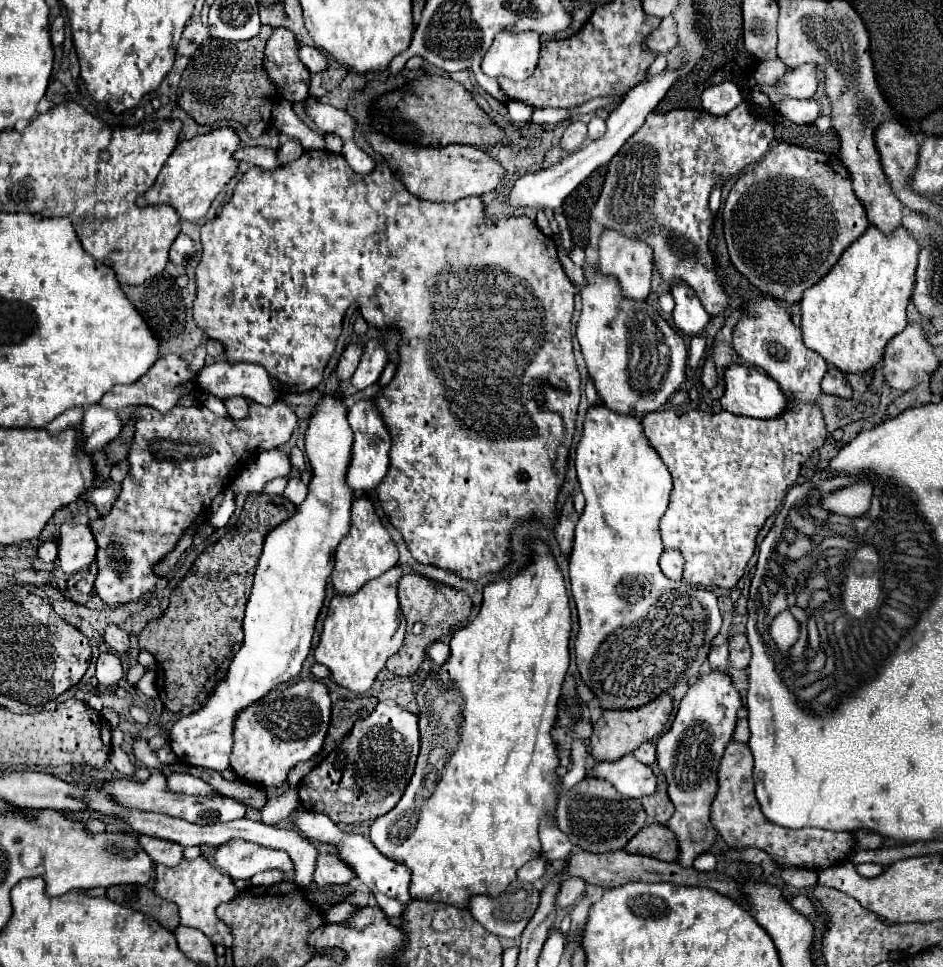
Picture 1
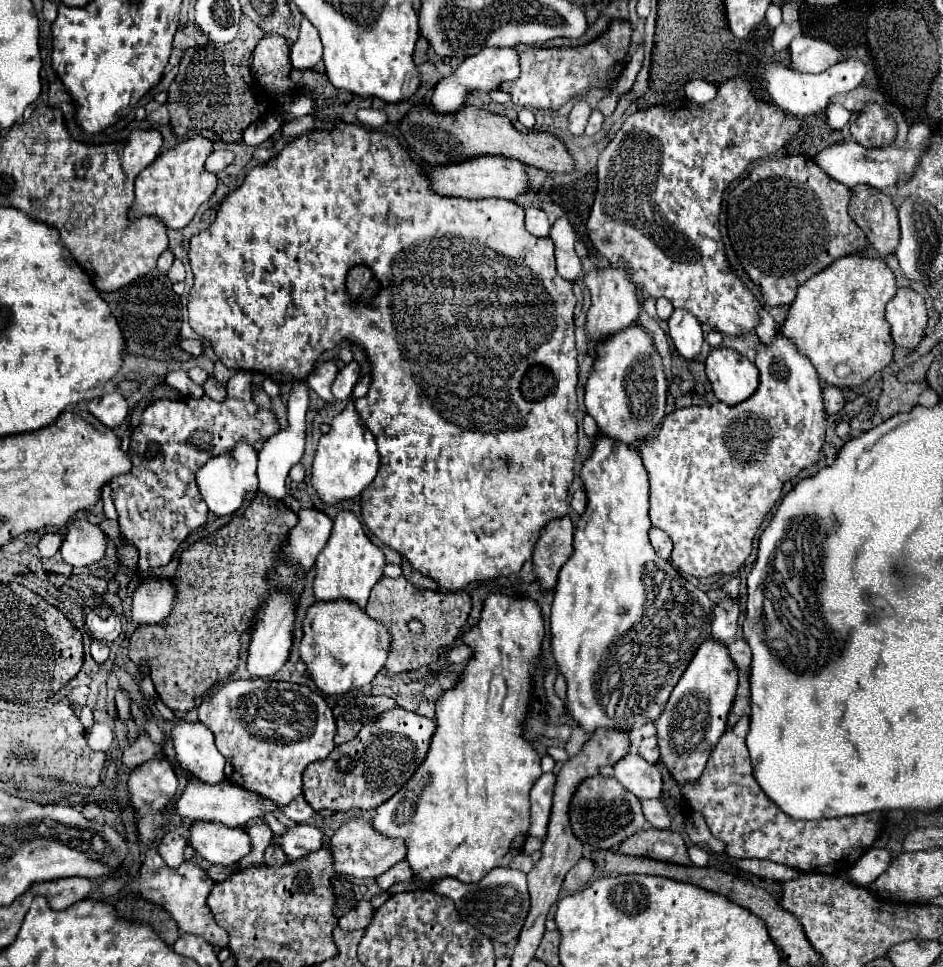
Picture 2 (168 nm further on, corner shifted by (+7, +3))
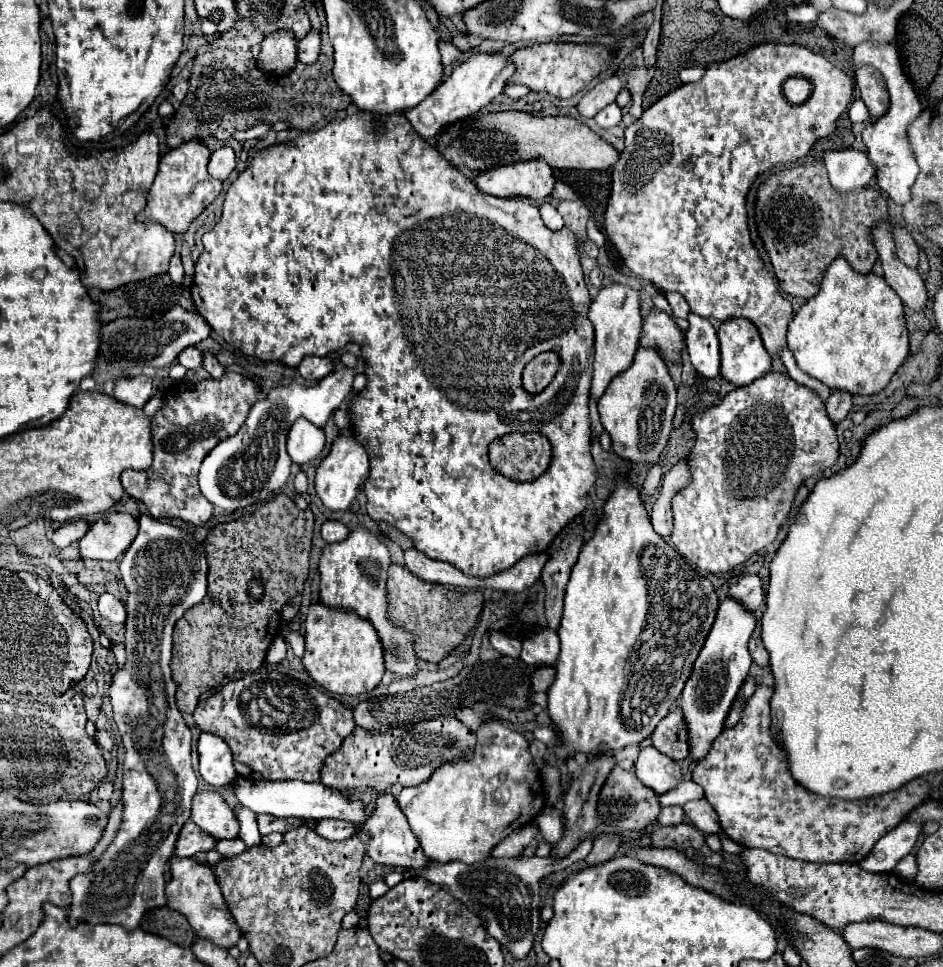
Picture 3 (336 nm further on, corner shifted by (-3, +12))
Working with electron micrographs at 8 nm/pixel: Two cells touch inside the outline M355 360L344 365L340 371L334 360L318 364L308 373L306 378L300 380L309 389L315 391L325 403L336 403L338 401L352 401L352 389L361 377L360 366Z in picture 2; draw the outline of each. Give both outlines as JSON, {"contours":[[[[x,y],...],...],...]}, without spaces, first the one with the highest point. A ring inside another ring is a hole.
{"contours":[[[[328,360],[325,363],[318,364],[308,373],[306,378],[300,380],[301,384],[306,384],[309,389],[315,391],[325,403],[336,403],[337,399],[331,393],[331,386],[338,373],[338,368],[334,360]]],[[[352,360],[352,362],[344,365],[338,371],[331,386],[331,393],[338,401],[352,401],[352,389],[354,389],[357,381],[359,381],[358,379],[361,377],[360,366],[358,364],[355,360]]]]}

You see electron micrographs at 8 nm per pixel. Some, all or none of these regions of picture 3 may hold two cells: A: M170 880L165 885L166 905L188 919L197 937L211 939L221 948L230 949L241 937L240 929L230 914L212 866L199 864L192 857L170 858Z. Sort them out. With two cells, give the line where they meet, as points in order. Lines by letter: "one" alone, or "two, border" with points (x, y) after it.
A: one

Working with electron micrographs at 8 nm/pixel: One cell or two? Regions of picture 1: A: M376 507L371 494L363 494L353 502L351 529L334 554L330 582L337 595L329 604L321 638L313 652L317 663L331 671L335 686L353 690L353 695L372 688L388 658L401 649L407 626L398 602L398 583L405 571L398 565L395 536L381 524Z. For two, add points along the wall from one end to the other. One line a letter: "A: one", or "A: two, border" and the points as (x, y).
A: two, border (397, 565), (393, 565), (377, 577), (370, 579), (353, 593), (337, 593)

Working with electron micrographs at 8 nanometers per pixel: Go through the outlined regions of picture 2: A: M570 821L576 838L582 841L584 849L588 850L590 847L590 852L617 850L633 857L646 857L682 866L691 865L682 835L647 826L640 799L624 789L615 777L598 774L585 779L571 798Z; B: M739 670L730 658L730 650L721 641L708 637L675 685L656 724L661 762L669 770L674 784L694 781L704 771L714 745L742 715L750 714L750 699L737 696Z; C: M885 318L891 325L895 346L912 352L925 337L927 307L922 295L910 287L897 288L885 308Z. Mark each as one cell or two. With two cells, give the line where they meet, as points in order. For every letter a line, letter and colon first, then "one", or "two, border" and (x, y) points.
A: two, border (647, 826), (628, 836), (617, 849)
B: two, border (737, 696), (733, 700), (727, 714), (726, 726), (728, 728)
C: one

